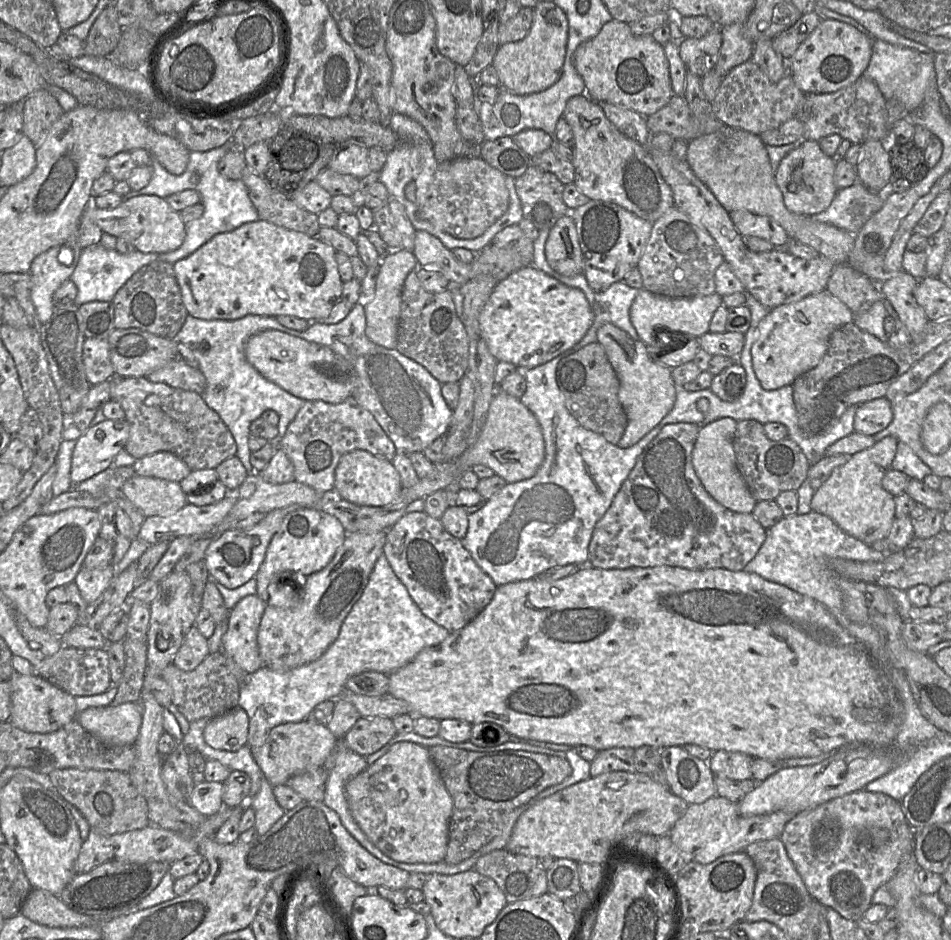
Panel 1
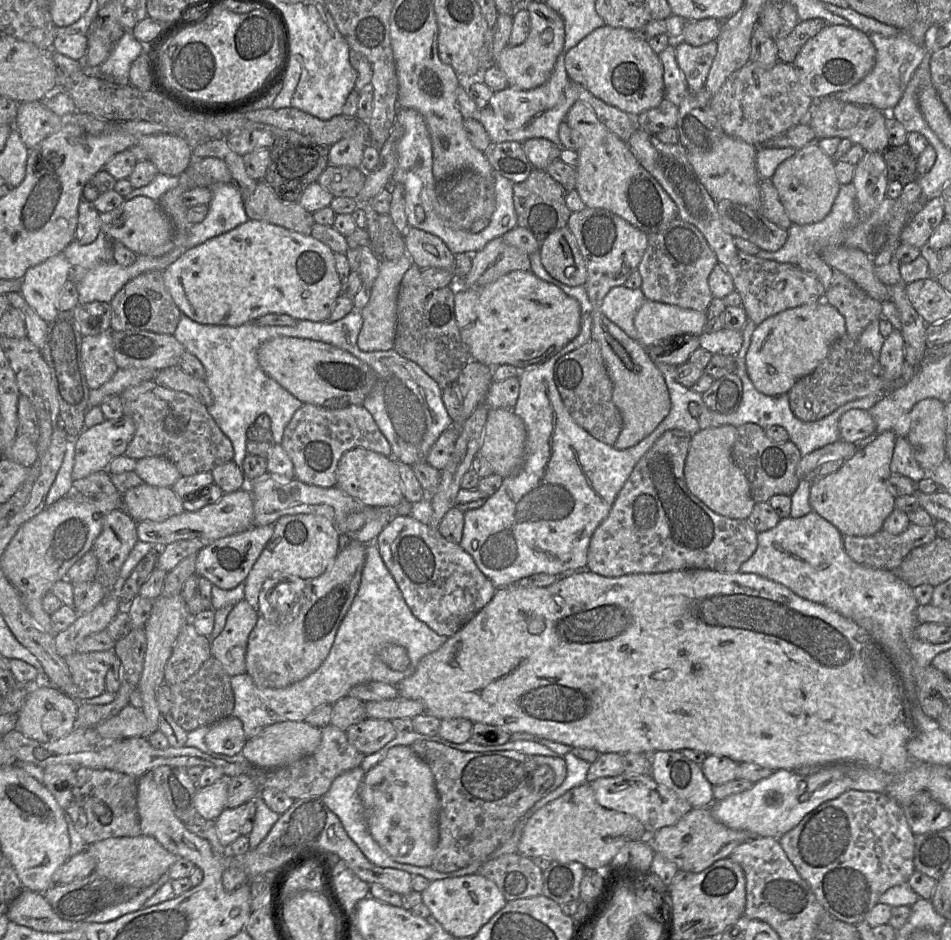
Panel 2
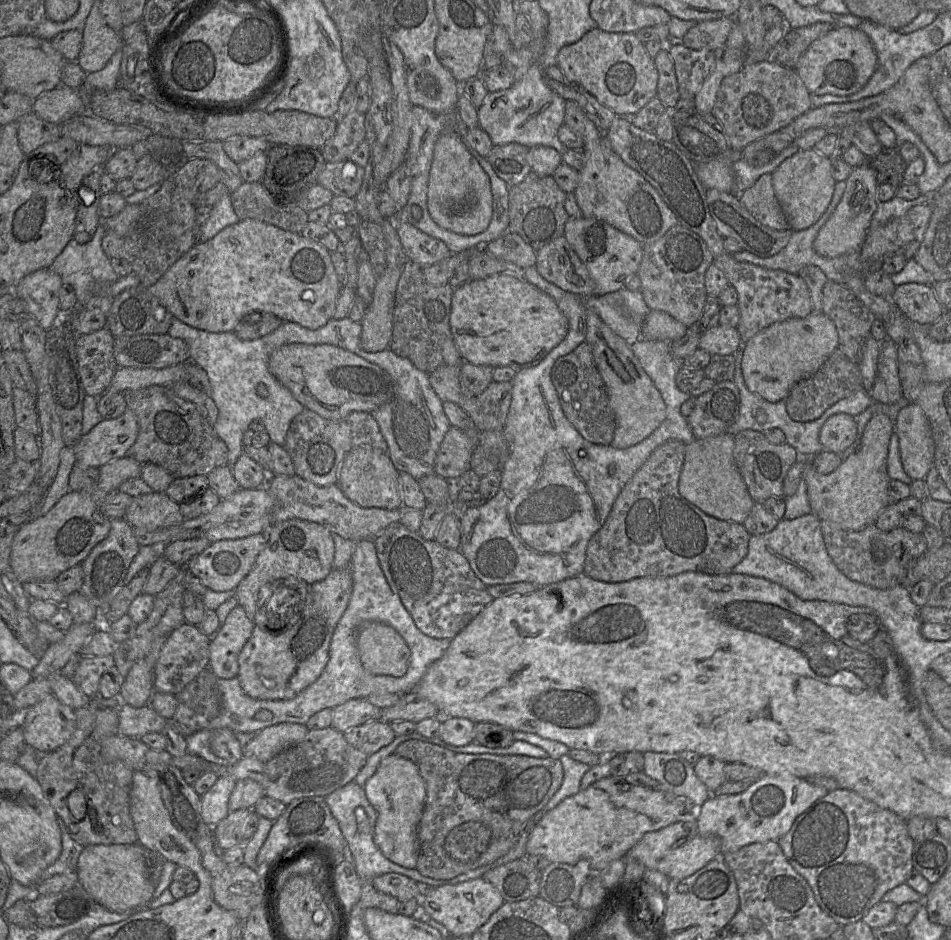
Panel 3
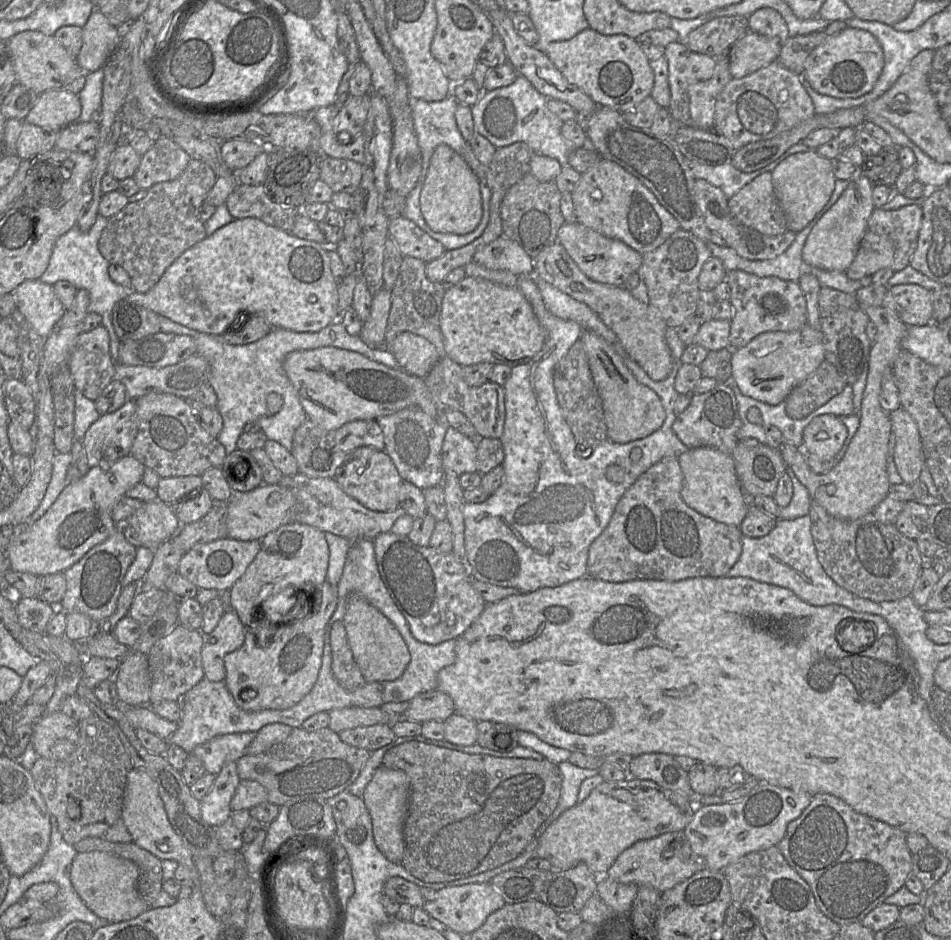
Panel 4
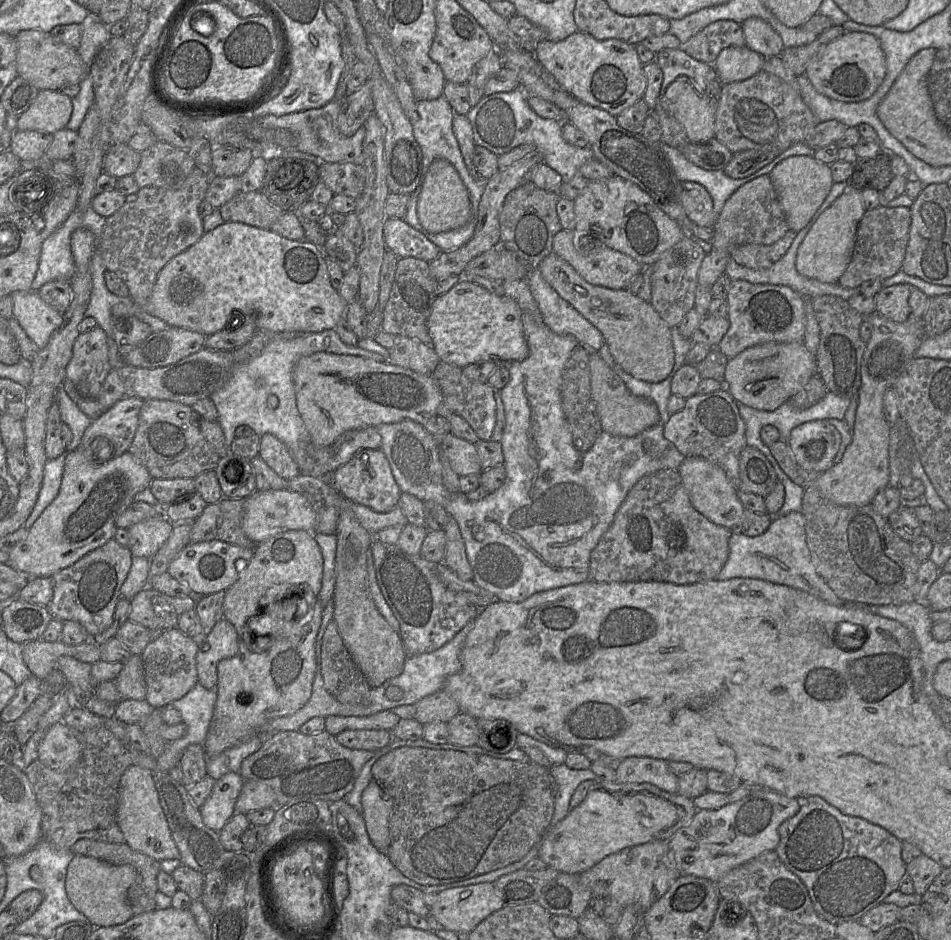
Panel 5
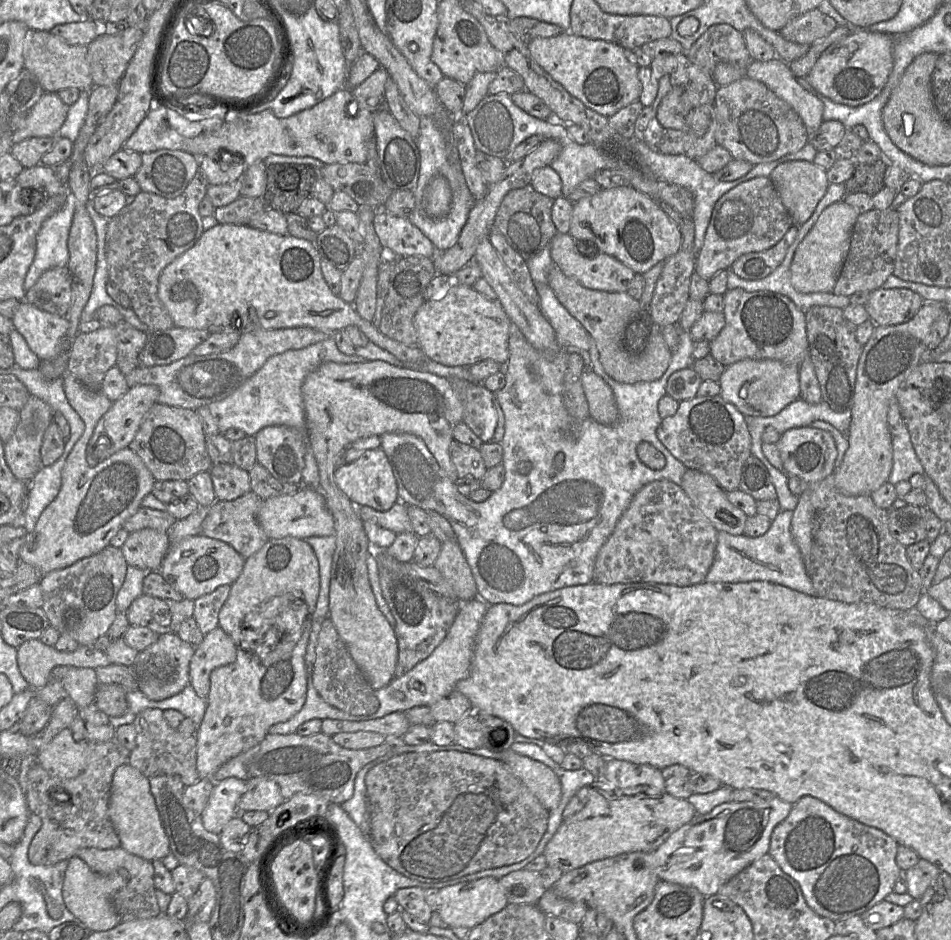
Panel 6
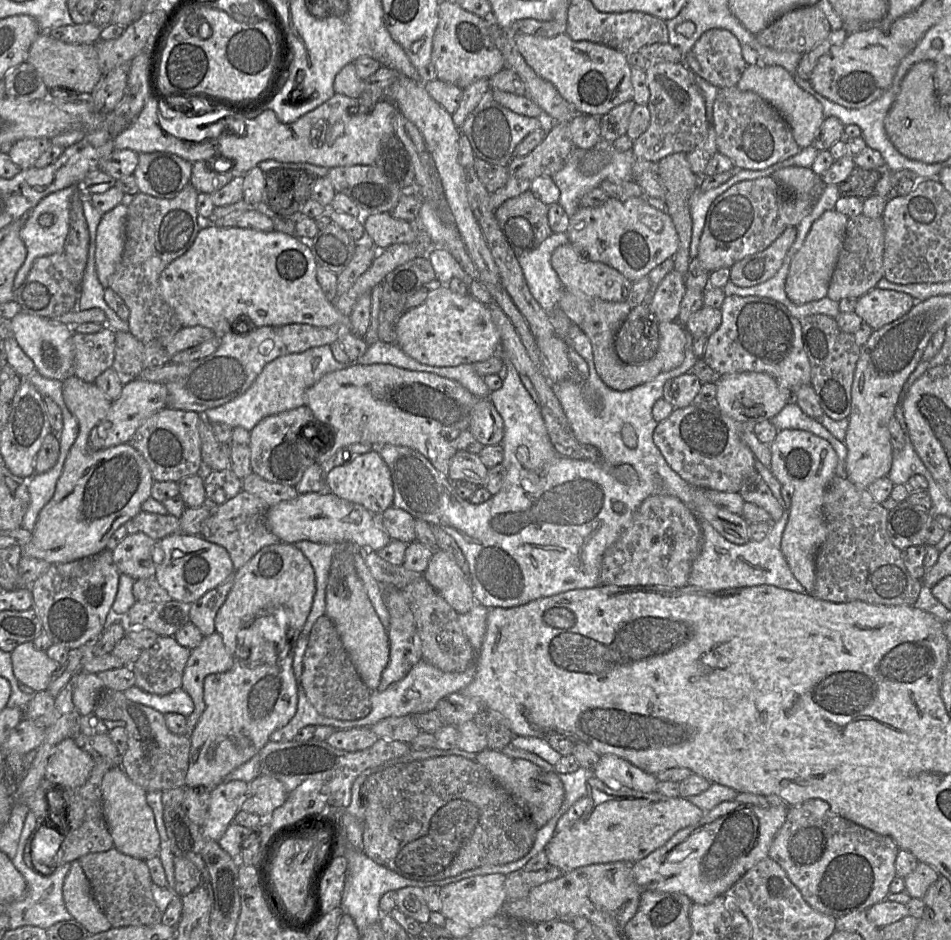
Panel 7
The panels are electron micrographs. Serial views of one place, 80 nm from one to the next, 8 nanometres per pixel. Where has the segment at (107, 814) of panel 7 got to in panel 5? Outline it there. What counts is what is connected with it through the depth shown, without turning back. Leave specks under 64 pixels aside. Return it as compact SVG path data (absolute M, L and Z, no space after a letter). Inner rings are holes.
M135 764L129 766L120 779L120 797L116 820L125 843L132 849L157 861L180 859L168 822L159 802L153 775Z

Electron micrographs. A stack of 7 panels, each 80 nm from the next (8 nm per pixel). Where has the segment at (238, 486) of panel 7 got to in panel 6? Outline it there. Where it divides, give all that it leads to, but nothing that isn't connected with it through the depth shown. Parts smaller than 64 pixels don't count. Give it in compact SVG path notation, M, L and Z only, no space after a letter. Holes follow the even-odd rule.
M234 463L213 465L209 472L217 500L232 501L251 491L249 472Z

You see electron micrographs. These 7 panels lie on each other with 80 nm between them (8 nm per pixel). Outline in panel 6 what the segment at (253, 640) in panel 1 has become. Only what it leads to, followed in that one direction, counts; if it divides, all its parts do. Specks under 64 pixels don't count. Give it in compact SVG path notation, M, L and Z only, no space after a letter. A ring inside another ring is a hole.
M220 626L204 635L202 642L195 646L189 665L189 685L199 697L207 698L209 694L211 672L233 663L237 652L238 647Z

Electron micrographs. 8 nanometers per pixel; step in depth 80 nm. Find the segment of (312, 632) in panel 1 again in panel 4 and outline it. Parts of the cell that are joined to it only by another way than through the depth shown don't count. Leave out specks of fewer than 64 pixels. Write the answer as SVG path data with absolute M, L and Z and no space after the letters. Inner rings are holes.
M325 581L320 585L320 603L315 598L310 606L305 602L305 611L299 620L291 626L278 629L270 635L270 631L263 630L260 626L250 625L246 632L243 645L225 656L225 679L228 690L236 704L244 711L257 712L261 710L284 710L291 708L305 697L315 685L322 663L324 637L326 627L337 607L337 587Z

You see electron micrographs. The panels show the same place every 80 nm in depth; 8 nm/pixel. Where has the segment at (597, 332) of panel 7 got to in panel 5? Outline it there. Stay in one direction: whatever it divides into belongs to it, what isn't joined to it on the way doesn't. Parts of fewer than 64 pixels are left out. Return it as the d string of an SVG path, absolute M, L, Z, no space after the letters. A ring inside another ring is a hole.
M550 252L537 265L545 281L570 303L579 313L591 322L603 335L605 344L617 365L636 379L649 383L658 383L666 379L674 366L674 350L670 327L660 317L650 303L645 302L627 289L610 289L588 283L567 261L562 257ZM575 285L586 289L586 294L581 295L575 290Z

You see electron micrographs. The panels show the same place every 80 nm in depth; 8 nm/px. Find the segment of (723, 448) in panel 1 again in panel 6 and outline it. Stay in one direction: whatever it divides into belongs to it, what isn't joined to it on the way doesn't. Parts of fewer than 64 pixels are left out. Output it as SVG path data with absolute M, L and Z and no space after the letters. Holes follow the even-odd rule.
M686 469L680 487L691 500L692 504L713 525L717 531L731 535L743 535L747 516L727 499L724 491L713 477L694 469Z

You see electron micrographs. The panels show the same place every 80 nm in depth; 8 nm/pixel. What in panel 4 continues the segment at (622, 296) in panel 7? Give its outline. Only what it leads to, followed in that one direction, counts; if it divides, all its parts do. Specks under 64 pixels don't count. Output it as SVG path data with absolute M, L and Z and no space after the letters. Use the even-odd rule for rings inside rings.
M565 222L558 230L560 243L579 269L591 280L610 285L623 286L632 273L637 273L642 264L642 254L624 242L606 237L578 222Z

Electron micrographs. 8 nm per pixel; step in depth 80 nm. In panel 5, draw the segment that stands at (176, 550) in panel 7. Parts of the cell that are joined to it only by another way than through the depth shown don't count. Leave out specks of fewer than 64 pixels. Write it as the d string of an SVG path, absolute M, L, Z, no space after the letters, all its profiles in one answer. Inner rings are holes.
M220 540L190 542L170 563L167 572L185 583L194 596L226 591L239 578L254 554L254 548L239 547Z

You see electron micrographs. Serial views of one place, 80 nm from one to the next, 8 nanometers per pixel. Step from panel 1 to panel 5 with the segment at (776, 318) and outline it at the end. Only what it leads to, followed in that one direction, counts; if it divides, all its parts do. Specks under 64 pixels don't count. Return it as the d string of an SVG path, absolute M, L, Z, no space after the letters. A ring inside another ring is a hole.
M803 341L768 342L747 348L728 360L724 382L737 403L756 410L774 411L797 394L817 372L817 363Z

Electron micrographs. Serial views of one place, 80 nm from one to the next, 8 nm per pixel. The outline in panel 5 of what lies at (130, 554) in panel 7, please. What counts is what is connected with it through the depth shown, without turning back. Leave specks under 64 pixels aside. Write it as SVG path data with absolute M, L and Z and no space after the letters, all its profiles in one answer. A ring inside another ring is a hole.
M161 514L129 527L127 547L133 557L151 559L168 540L174 525L164 514Z

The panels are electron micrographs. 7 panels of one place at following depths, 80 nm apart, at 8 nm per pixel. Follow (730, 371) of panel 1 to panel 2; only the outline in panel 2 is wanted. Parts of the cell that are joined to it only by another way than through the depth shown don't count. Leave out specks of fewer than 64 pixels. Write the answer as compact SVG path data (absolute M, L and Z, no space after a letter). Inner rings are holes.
M733 372L714 380L710 388L702 393L702 401L711 411L731 414L738 409L742 392L742 381Z

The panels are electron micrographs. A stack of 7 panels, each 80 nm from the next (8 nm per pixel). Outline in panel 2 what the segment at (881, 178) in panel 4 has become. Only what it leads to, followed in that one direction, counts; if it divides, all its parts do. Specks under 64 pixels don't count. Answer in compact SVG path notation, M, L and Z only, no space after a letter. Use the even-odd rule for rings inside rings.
M907 144L888 146L882 151L889 182L897 181L905 186L918 179L917 160Z

